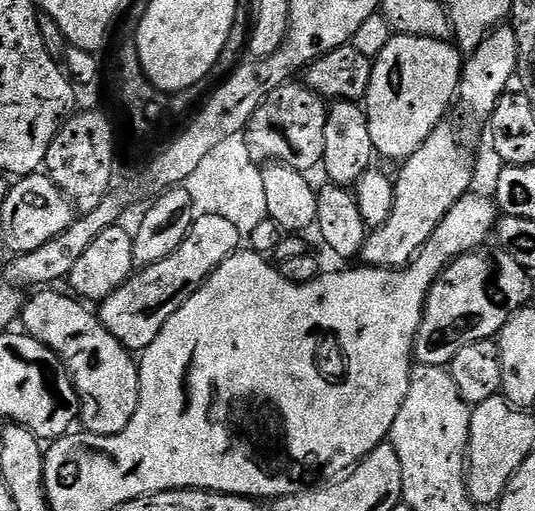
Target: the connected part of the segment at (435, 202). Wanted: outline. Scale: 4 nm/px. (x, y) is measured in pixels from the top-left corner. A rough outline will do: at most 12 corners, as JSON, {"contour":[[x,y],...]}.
{"contour":[[436,127],[399,164],[394,209],[363,266],[408,266],[473,190],[476,163]]}

